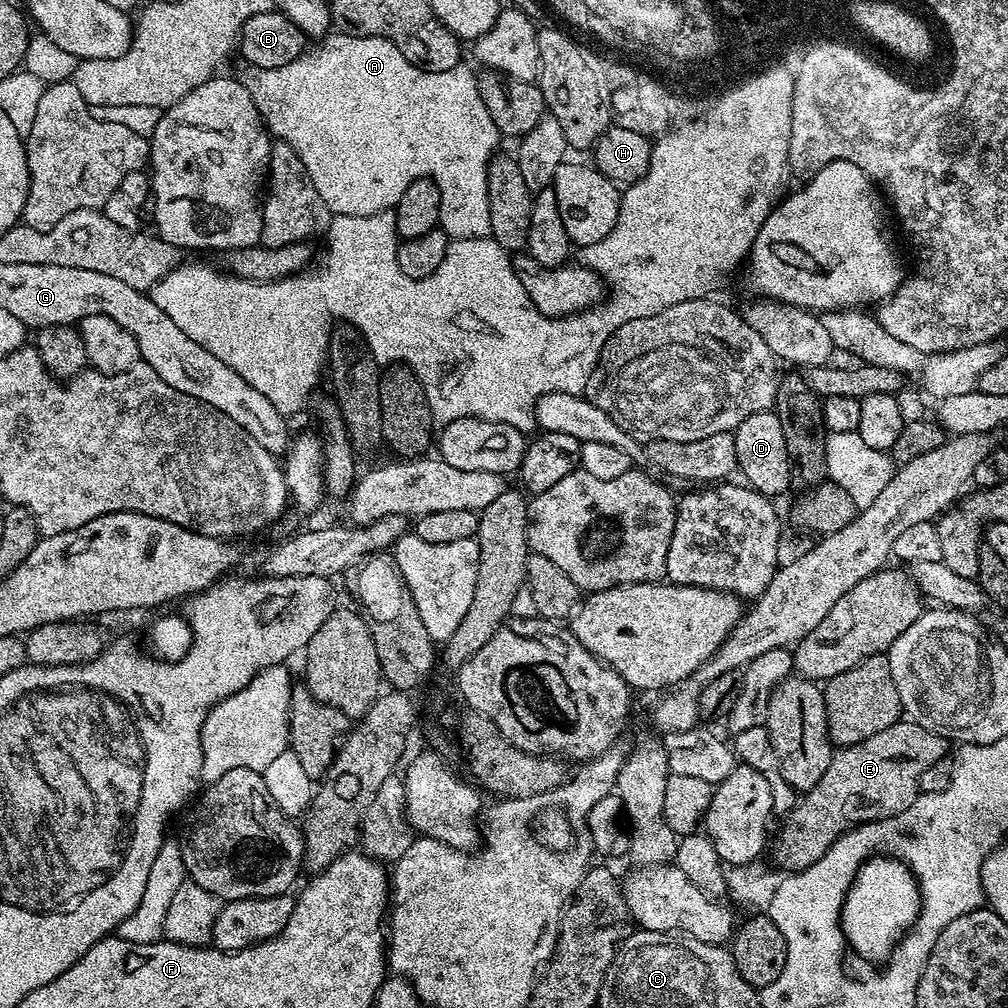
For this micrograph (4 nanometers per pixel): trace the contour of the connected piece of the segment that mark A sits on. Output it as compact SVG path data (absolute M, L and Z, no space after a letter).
M329 35L321 43L325 44L317 52L309 51L286 66L274 66L274 70L266 70L262 66L253 64L241 63L239 65L240 69L234 72L235 79L240 80L242 86L246 86L258 114L264 120L264 127L279 143L289 144L294 150L294 154L298 154L298 158L302 158L302 166L306 166L306 174L310 178L310 182L314 182L314 190L318 190L322 202L332 216L369 216L395 209L402 194L406 194L406 190L411 184L418 179L427 178L435 182L440 191L439 227L443 228L447 236L452 240L491 236L488 163L493 156L497 155L499 148L496 147L502 143L502 137L498 126L494 126L494 118L490 118L490 110L486 110L486 102L482 102L477 73L475 71L472 73L467 66L453 68L451 72L425 72L417 64L411 64L402 54L402 50L398 50L398 46L394 46L394 42L390 42L386 38L343 35Z

